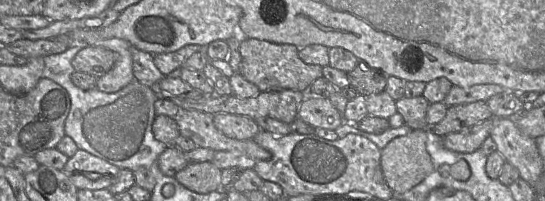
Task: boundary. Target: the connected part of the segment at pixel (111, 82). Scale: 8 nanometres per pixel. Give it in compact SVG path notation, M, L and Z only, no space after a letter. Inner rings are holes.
M105 38L96 41L96 46L117 53L117 61L105 75L97 79L97 88L105 93L114 93L132 82L135 77L132 66L132 45L121 38Z

